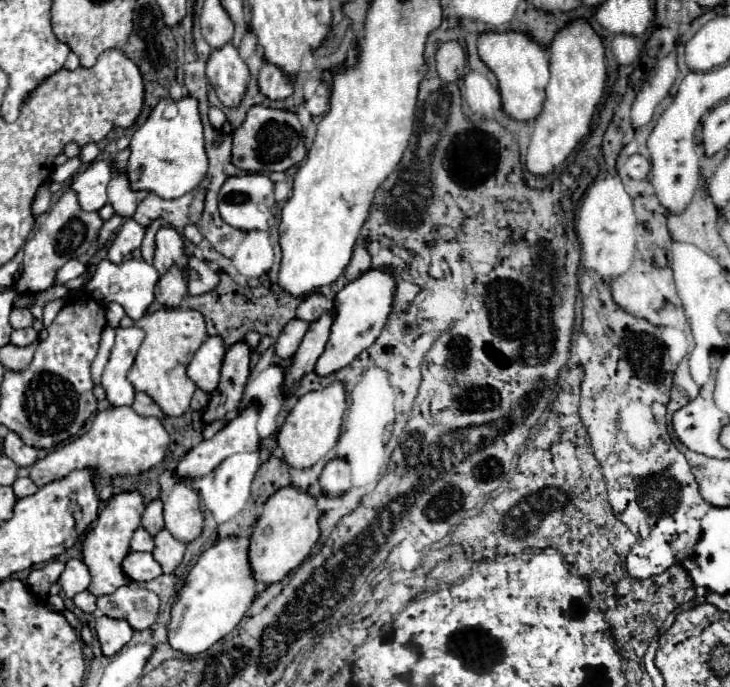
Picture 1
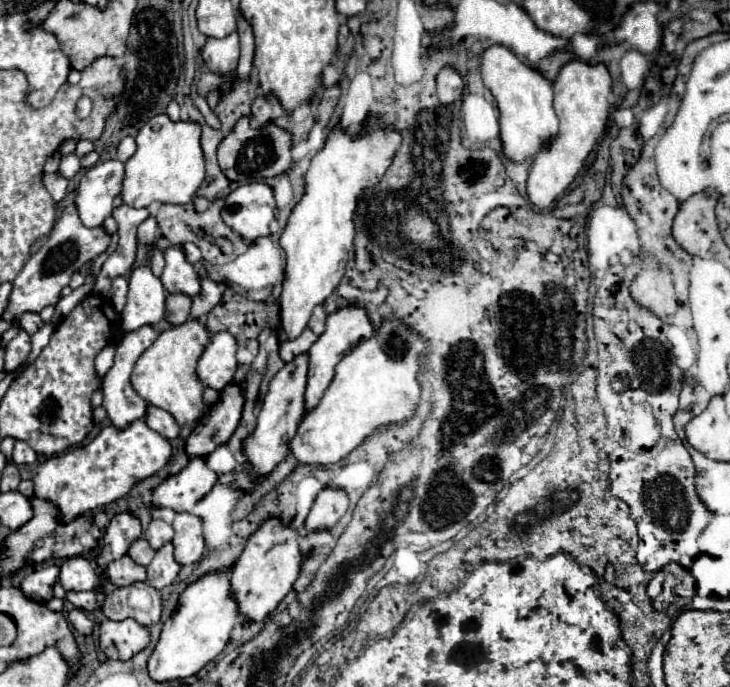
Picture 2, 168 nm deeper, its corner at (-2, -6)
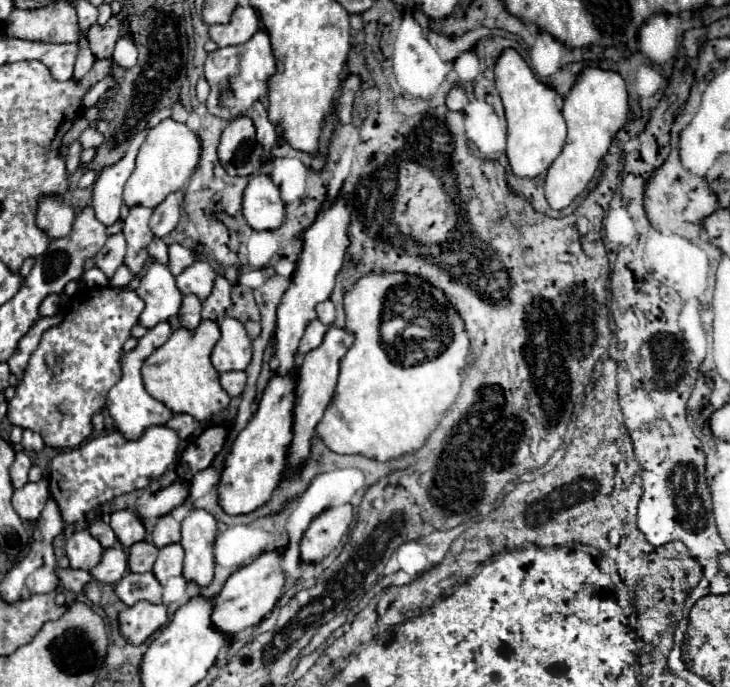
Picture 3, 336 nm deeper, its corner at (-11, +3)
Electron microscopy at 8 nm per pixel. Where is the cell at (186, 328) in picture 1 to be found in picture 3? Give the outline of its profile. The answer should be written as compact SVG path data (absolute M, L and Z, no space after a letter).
M201 320L199 328L175 330L169 340L159 346L143 364L143 384L147 392L167 404L173 412L191 414L195 420L211 420L217 412L229 406L229 396L219 384L219 374L209 356L219 340L219 326L213 320Z

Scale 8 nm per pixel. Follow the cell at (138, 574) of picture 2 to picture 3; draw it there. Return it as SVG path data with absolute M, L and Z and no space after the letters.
M107 548L103 552L101 562L91 570L91 576L97 582L107 582L107 584L115 584L123 578L123 574L127 572L127 556L121 548Z

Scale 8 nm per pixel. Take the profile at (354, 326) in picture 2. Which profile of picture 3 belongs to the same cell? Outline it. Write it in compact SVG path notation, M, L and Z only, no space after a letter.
M329 326L323 344L315 350L311 350L309 354L305 354L303 364L299 366L299 384L297 384L297 400L295 400L295 422L293 422L293 442L291 442L291 450L289 450L289 458L287 458L287 468L297 468L297 464L305 462L309 456L309 442L313 438L315 426L321 420L327 404L331 402L331 396L335 392L335 380L339 374L339 364L347 352L347 348L351 348L355 336L351 336L351 332L347 332L345 328L337 328L337 326Z

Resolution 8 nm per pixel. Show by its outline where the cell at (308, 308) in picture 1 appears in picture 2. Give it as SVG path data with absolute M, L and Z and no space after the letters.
M318 305L318 307L314 309L314 313L312 313L312 319L310 319L308 327L310 327L316 335L320 335L320 333L324 331L324 323L326 323L326 313L324 313L324 307Z

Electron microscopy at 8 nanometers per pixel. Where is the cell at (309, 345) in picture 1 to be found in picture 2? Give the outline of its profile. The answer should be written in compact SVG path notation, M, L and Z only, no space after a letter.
M304 353L302 357L296 357L292 363L286 363L268 385L268 393L262 399L260 413L256 417L256 427L244 439L244 445L242 445L244 457L258 479L268 477L278 467L278 463L284 461L284 457L290 451L288 443L296 435L296 429L304 417L302 397L306 389L306 373L308 373L308 355Z

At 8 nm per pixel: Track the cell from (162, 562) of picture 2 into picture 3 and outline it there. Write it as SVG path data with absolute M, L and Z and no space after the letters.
M169 544L159 550L157 562L153 564L153 574L161 584L165 584L171 576L179 576L183 570L183 546L181 544Z

